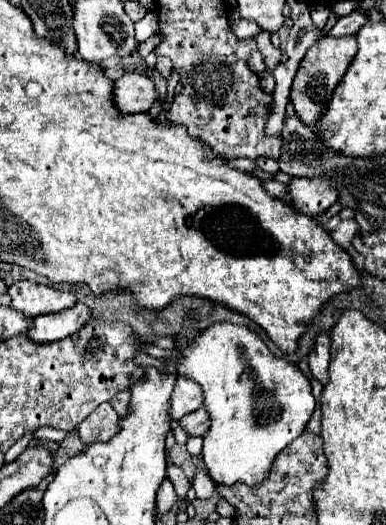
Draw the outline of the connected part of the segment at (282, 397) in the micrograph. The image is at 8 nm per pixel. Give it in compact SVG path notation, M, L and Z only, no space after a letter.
M215 323L203 331L179 353L177 361L179 375L187 375L201 385L205 407L211 413L211 429L203 437L203 463L209 469L209 477L217 485L235 485L237 481L257 485L265 481L275 457L303 433L315 409L309 379L299 371L299 367L275 357L255 331L233 323Z

